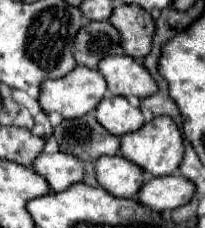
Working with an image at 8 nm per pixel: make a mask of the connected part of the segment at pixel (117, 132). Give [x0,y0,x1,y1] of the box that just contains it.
[97,96,145,136]

